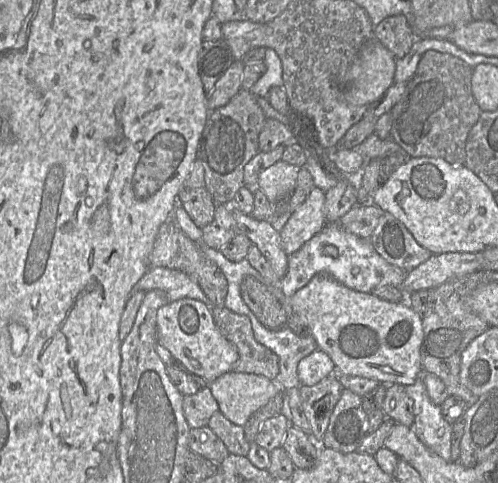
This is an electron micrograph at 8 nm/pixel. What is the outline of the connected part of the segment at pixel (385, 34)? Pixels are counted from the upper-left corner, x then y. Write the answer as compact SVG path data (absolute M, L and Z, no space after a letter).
M404 15L390 16L374 27L373 37L380 41L396 59L403 58L417 39Z

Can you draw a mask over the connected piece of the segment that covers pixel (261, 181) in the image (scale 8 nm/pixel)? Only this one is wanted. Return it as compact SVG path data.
M281 159L260 173L256 187L271 204L280 203L294 191L298 170Z

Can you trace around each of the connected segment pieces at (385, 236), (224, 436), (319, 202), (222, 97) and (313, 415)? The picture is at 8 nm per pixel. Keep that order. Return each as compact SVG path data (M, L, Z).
M388 212L383 214L369 240L382 258L405 272L433 255L415 240L400 220Z
M220 410L212 415L207 427L225 444L230 454L248 456L251 444L245 438L244 427L230 422Z
M313 188L306 200L288 217L280 229L282 248L290 256L318 234L327 224L323 207L325 192Z
M234 60L217 80L212 92L207 95L209 112L226 105L240 91L243 69L243 63Z
M336 374L330 375L314 386L300 386L299 392L304 414L311 426L311 437L320 443L326 433L329 417L342 392Z

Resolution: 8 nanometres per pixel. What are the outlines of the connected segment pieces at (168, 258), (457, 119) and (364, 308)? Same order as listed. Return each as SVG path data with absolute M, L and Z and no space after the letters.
M166 221L160 226L149 255L149 268L165 267L187 274L200 286L212 307L225 307L228 289L226 278L216 264L204 255L200 244L189 239L174 222Z
M437 51L425 52L412 79L400 100L392 107L390 138L394 140L409 157L440 158L452 166L464 166L466 142L470 130L478 121L482 111L472 93L472 68L462 60Z
M318 274L289 299L291 309L304 318L318 349L333 361L336 374L358 376L378 381L380 384L409 386L423 375L420 348L424 338L422 317L407 301L393 303L372 293L352 290L333 278Z

